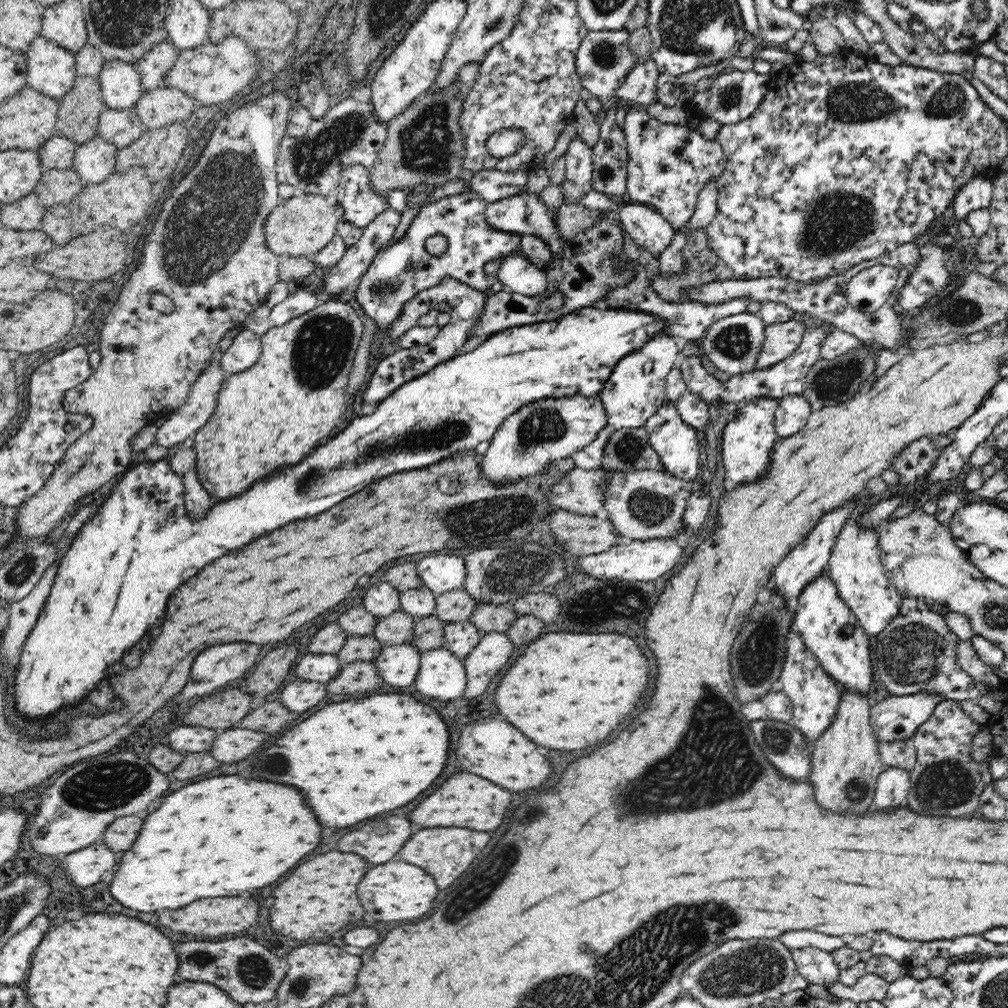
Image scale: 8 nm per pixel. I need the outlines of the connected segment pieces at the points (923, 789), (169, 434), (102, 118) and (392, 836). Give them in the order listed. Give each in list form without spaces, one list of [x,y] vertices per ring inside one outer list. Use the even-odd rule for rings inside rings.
[[[948,699],[937,704],[930,718],[916,728],[911,741],[917,751],[917,760],[913,769],[909,771],[912,784],[907,796],[908,806],[914,812],[926,814],[926,816],[952,816],[956,818],[977,814],[980,794],[987,784],[993,782],[989,763],[978,763],[971,757],[973,738],[982,728],[986,727],[972,721],[962,711],[958,701]]]
[[[216,350],[215,354],[212,354],[212,358],[209,359],[205,370],[200,374],[196,382],[192,384],[184,406],[174,411],[171,417],[158,428],[157,443],[160,446],[165,446],[169,449],[183,443],[188,438],[192,439],[192,436],[196,435],[197,431],[202,430],[210,422],[210,418],[212,418],[217,405],[218,394],[220,394],[226,378],[230,375],[222,367],[222,354],[224,354],[224,350]]]
[[[106,109],[99,116],[97,132],[118,150],[135,143],[146,131],[145,124],[133,109]]]
[[[400,816],[372,820],[340,838],[340,852],[354,852],[372,864],[384,864],[398,854],[404,842],[412,836],[412,822]]]

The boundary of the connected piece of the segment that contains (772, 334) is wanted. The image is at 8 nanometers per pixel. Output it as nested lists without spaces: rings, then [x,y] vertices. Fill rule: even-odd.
[[[800,319],[774,323],[765,328],[765,341],[754,369],[768,369],[791,356],[800,346],[805,326]]]

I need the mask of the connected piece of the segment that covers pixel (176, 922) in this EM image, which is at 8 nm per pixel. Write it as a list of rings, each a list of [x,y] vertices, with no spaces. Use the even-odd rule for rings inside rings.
[[[230,896],[230,898],[206,898],[200,902],[192,902],[180,910],[162,910],[158,914],[158,922],[172,932],[192,934],[192,936],[232,936],[246,928],[250,928],[258,920],[258,904],[252,898]]]

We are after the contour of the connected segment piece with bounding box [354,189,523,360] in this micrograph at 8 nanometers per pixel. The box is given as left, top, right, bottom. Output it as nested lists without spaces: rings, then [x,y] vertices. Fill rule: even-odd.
[[[473,189],[427,204],[420,210],[418,216],[413,218],[404,236],[396,240],[395,243],[392,242],[383,249],[380,249],[379,253],[374,257],[371,265],[354,287],[354,293],[364,314],[368,316],[368,318],[374,320],[376,326],[375,333],[377,334],[375,340],[376,343],[378,343],[378,348],[381,350],[380,356],[383,357],[381,360],[388,358],[388,356],[392,356],[392,354],[396,354],[396,352],[402,349],[399,338],[390,337],[387,328],[401,317],[404,305],[410,299],[416,297],[420,291],[436,286],[436,284],[440,282],[440,278],[451,276],[476,290],[482,292],[490,291],[493,280],[486,277],[484,273],[484,264],[490,262],[492,258],[510,255],[513,250],[518,248],[523,235],[504,232],[503,230],[498,230],[490,226],[485,217],[486,207],[487,202]],[[434,235],[442,235],[446,237],[448,241],[446,252],[440,254],[440,256],[432,256],[425,247],[426,240]]]

